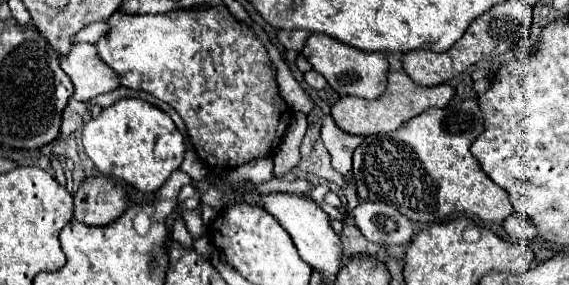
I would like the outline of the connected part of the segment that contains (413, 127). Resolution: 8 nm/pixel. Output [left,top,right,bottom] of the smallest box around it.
[352,99,514,223]

